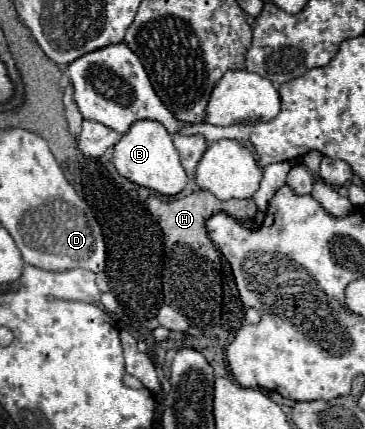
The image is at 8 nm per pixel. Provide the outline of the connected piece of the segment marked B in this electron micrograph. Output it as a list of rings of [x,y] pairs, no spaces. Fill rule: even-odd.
[[[138,121],[130,127],[128,133],[120,137],[120,141],[114,145],[112,163],[116,171],[126,177],[128,181],[148,187],[160,195],[178,195],[186,187],[186,173],[180,165],[178,151],[172,145],[172,137],[158,121]]]

